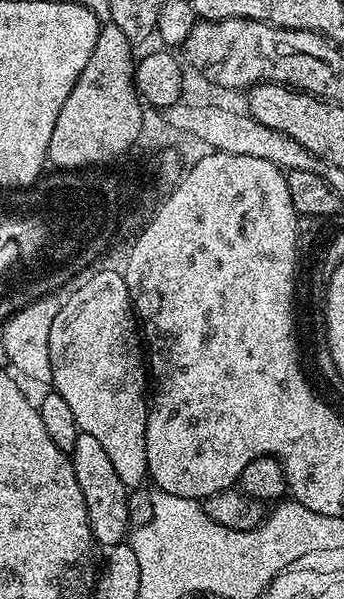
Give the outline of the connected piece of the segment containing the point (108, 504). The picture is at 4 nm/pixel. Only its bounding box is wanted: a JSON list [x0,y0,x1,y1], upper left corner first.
[71,433,131,548]

